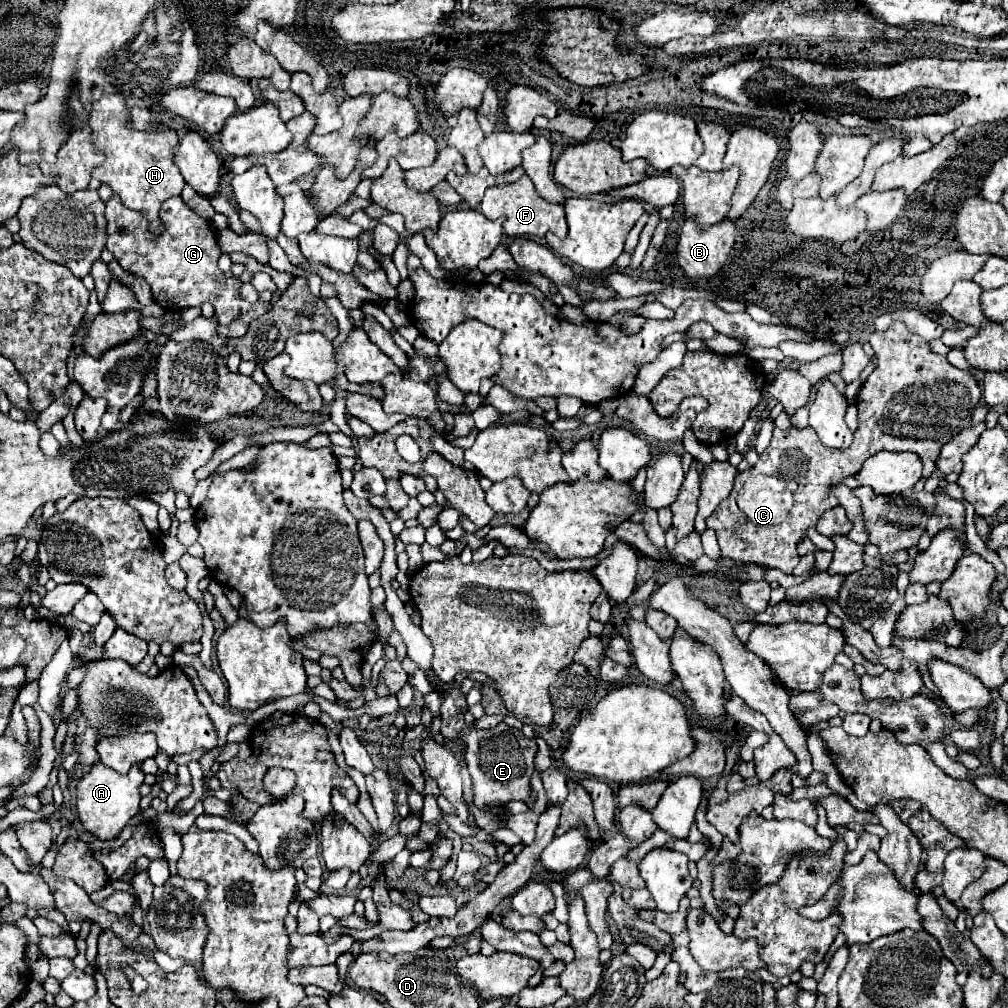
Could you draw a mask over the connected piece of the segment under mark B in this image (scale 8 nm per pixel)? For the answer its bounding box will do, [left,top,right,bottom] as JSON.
[677,220,735,278]

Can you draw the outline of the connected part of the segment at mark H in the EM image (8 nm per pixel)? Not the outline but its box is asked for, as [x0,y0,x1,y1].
[89,94,185,236]

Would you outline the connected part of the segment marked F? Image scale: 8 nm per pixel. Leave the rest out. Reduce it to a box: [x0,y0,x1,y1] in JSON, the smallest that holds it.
[479,176,567,240]

